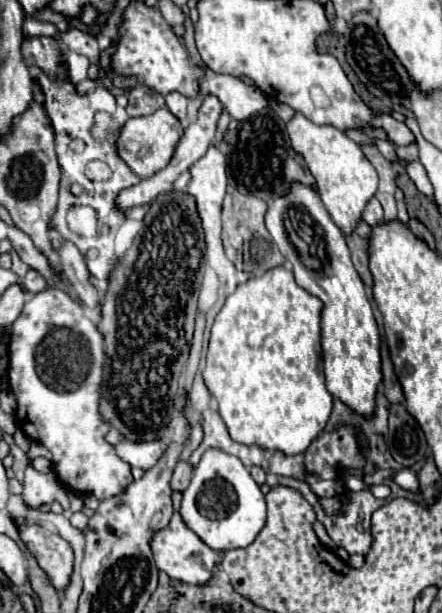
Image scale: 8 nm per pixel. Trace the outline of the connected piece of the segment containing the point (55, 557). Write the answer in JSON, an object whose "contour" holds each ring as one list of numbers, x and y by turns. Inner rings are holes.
{"contour":[[28,525,24,531,20,531,20,537,28,551,36,557,38,565,46,571,52,585,58,591,64,591,70,583,74,565,74,553,70,543,58,533,44,531,40,525]]}

